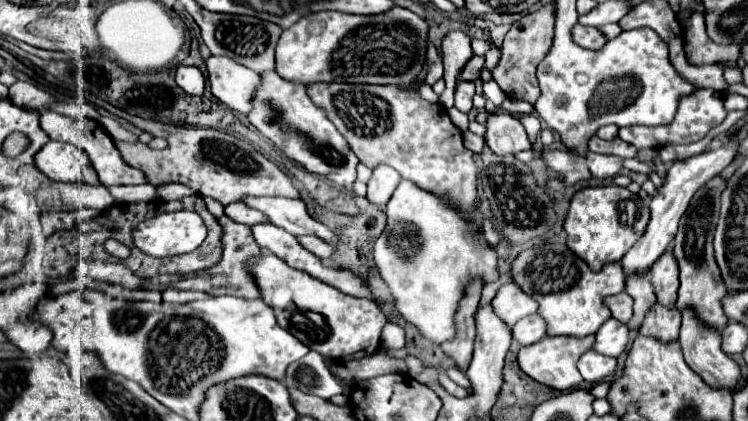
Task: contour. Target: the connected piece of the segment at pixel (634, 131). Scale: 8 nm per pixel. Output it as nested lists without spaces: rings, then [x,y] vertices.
[[[697,90],[695,94],[683,98],[679,104],[679,110],[675,114],[675,120],[669,126],[629,126],[629,128],[619,128],[619,138],[625,140],[627,144],[639,148],[653,148],[659,150],[663,146],[677,146],[677,144],[693,144],[699,142],[707,136],[707,132],[715,126],[721,124],[727,116],[727,110],[723,106],[723,94],[715,90]]]

